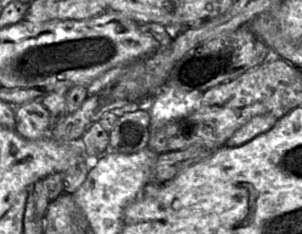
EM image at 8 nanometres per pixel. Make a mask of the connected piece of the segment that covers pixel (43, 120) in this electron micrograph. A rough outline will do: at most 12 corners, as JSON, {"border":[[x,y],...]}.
{"border":[[41,100],[16,106],[16,132],[38,140],[52,129]]}

